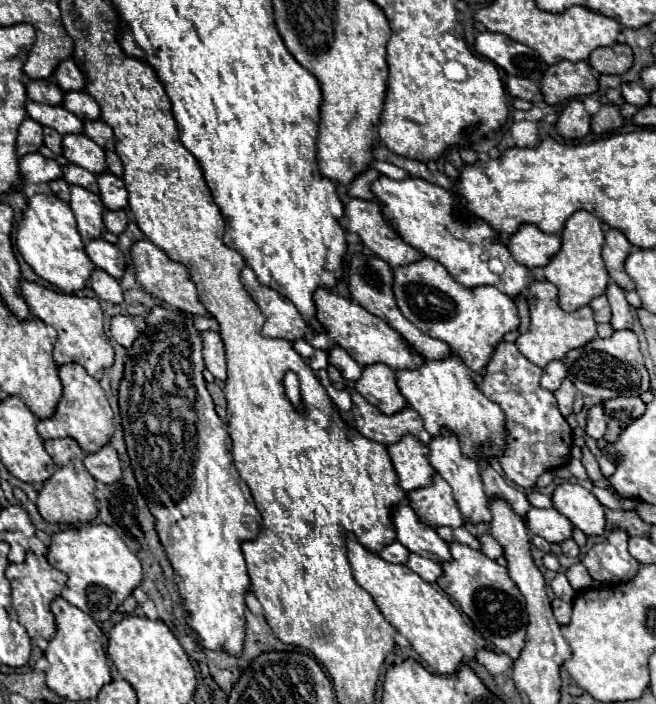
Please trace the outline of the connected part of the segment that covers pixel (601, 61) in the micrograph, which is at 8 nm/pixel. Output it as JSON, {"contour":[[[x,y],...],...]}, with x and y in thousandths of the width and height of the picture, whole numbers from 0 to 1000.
{"contour":[[[954,63],[909,68],[899,77],[896,91],[912,105],[951,105],[963,94],[963,68]]]}

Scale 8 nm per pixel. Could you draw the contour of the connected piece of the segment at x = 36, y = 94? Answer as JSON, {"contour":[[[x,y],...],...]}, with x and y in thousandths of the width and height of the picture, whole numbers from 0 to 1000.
{"contour":[[[76,111],[43,114],[40,131],[43,131],[43,139],[46,142],[64,145],[64,148],[76,148],[76,151],[91,148],[95,145],[95,136],[98,136],[98,131],[91,128],[91,122],[82,114],[76,114]]]}

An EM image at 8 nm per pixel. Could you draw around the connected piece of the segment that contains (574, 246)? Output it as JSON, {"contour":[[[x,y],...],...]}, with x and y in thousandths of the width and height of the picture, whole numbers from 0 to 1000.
{"contour":[[[881,298],[866,310],[854,338],[857,338],[857,352],[841,366],[841,372],[829,381],[829,392],[835,401],[848,403],[854,438],[863,443],[875,443],[875,440],[899,432],[902,423],[918,420],[924,415],[924,406],[930,398],[924,378],[918,372],[918,364],[915,364],[915,355],[921,347],[918,315],[905,304],[899,304],[893,298]]]}

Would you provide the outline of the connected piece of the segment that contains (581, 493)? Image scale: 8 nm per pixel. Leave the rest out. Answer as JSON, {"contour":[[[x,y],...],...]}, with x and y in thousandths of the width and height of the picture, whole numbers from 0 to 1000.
{"contour":[[[854,688],[841,702],[841,716],[893,761],[915,761],[921,756],[921,719],[884,688]]]}

